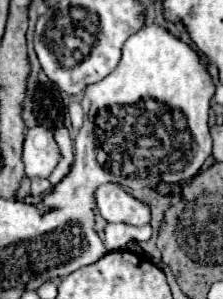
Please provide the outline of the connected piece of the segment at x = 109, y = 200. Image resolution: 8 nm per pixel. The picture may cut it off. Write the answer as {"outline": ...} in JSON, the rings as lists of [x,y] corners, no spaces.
{"outline":[[[107,183],[95,193],[99,215],[107,223],[127,223],[127,225],[147,225],[151,221],[151,209],[147,203],[129,195],[123,187]]]}

